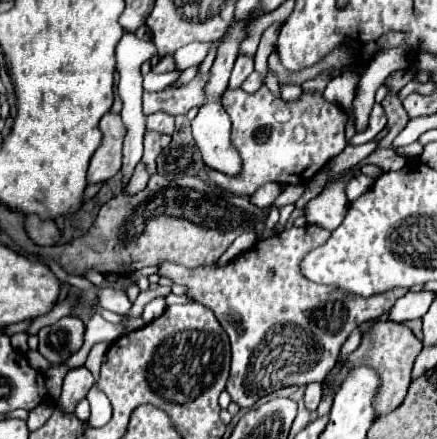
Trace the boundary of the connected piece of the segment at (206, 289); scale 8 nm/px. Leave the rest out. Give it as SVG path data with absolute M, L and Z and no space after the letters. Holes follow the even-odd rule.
M315 225L291 227L275 237L257 241L251 251L225 267L187 269L175 263L159 265L159 275L187 285L187 295L209 307L229 335L233 357L227 391L239 407L251 407L263 395L287 385L323 381L325 373L335 365L341 345L359 325L359 319L361 323L379 319L393 307L397 297L407 293L407 289L391 289L373 297L357 297L337 287L305 281L301 277L305 253L321 247L329 235L329 231ZM269 269L275 271L273 279L267 279ZM287 323L297 327L275 327Z

